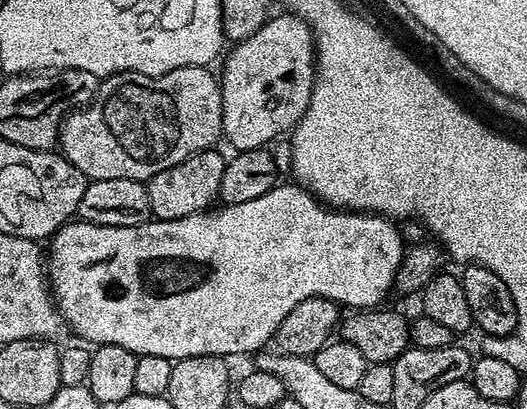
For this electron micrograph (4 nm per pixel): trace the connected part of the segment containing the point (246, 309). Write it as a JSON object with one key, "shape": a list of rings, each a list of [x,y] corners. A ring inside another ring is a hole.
{"shape":[[[277,184],[275,189],[266,191],[266,195],[258,195],[250,203],[238,203],[237,205],[224,205],[209,208],[203,213],[186,215],[182,219],[170,219],[169,221],[151,220],[134,227],[110,227],[99,225],[79,219],[69,220],[67,225],[56,230],[46,245],[46,276],[50,282],[50,292],[56,302],[60,316],[77,333],[79,340],[84,343],[97,345],[117,345],[126,347],[137,357],[142,355],[162,355],[173,363],[186,359],[187,357],[211,357],[227,358],[228,353],[255,354],[263,350],[264,345],[273,340],[276,329],[302,303],[302,299],[311,297],[328,297],[342,307],[351,307],[359,311],[369,307],[376,307],[389,292],[393,292],[398,280],[398,274],[404,264],[406,244],[400,238],[396,230],[397,222],[383,215],[374,213],[361,213],[359,211],[337,211],[321,203],[307,189],[299,184],[292,185]]]}

